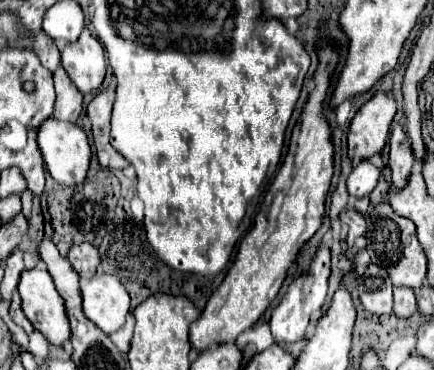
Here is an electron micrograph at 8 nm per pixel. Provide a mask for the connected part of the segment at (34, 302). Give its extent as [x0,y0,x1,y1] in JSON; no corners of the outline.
[17,268,69,346]

